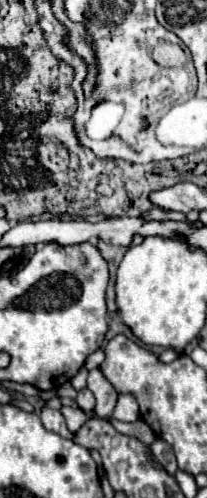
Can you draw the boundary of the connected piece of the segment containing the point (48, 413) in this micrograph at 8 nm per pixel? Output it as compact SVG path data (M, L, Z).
M44 406L42 412L40 412L40 418L42 418L42 424L44 424L46 430L56 432L56 434L60 434L64 438L72 438L72 432L68 432L66 422L64 422L64 416L62 416L60 410L52 410L52 408Z

